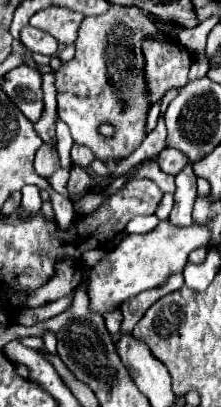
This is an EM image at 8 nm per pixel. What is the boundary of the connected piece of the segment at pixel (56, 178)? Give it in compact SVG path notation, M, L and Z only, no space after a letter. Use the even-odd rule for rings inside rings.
M63 167L63 169L59 169L59 171L55 171L47 181L51 183L51 187L55 189L55 191L61 191L63 195L67 195L65 193L65 187L67 187L67 179L69 179L69 173L71 173L71 169L67 169L67 167Z

